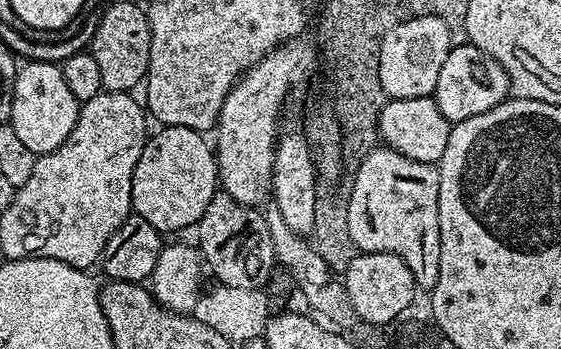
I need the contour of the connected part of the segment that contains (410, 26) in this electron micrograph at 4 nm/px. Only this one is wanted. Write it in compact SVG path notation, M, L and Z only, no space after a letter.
M413 17L393 26L380 42L380 80L387 97L393 100L434 97L441 66L445 66L451 50L449 27L439 17Z

